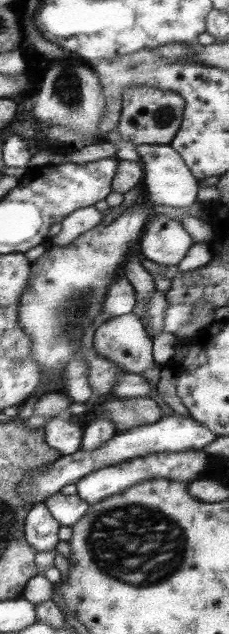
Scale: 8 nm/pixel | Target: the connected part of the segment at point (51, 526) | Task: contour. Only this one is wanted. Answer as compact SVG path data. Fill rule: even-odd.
M44 503L33 504L25 519L25 541L37 552L52 551L59 542L57 538L60 524L44 506Z

